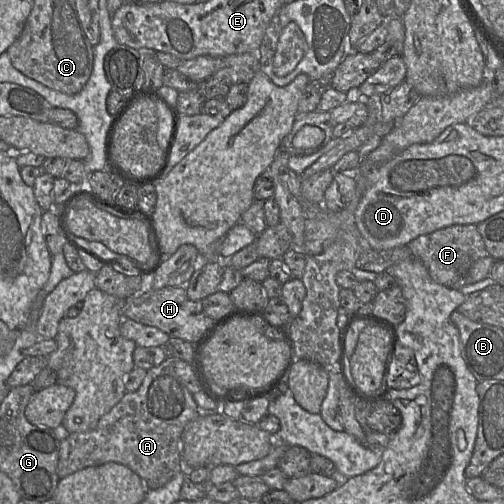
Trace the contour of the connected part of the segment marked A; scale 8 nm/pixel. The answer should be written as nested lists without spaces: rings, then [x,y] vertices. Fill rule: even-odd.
[[[167,357],[160,365],[147,370],[139,389],[135,392],[126,392],[123,398],[101,417],[94,429],[72,433],[61,440],[57,465],[60,479],[87,467],[116,462],[135,472],[143,480],[147,489],[155,490],[163,487],[176,474],[183,471],[180,438],[185,426],[202,412],[183,380],[177,375],[174,360],[177,359]]]

